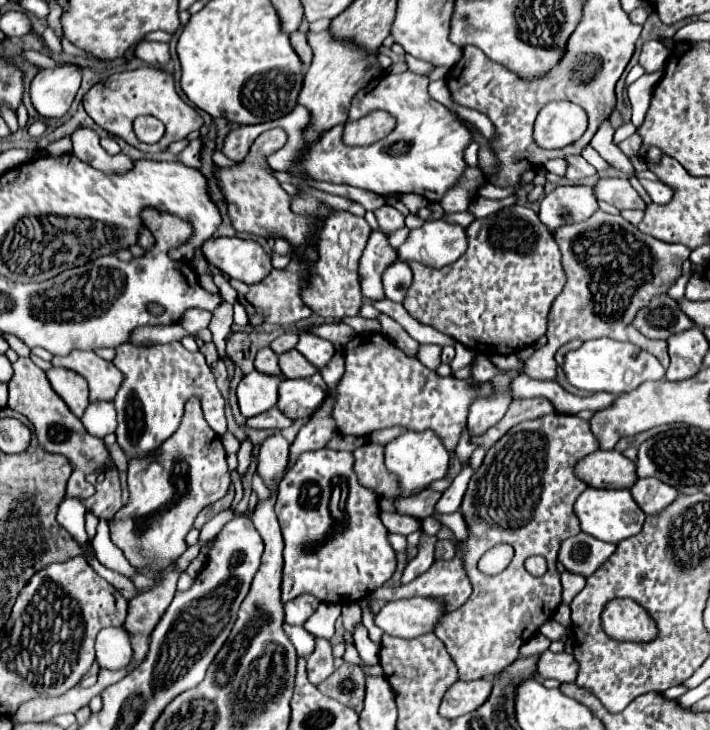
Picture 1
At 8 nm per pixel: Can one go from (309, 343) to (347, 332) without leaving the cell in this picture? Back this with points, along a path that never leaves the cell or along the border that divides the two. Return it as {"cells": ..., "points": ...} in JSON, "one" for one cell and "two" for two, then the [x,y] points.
{"cells":"two","points":[[307,330],[329,340],[335,347],[336,352]]}

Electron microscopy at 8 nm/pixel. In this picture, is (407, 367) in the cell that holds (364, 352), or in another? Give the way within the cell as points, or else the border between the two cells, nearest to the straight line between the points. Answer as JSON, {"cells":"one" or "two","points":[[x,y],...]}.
{"cells":"one","points":[[385,349],[403,360]]}

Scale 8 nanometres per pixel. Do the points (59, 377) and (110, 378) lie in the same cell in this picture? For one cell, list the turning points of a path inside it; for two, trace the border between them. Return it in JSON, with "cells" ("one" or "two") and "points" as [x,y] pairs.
{"cells":"two","points":[[53,366],[68,368],[77,372],[77,374],[81,374],[88,382],[88,397],[90,401]]}

